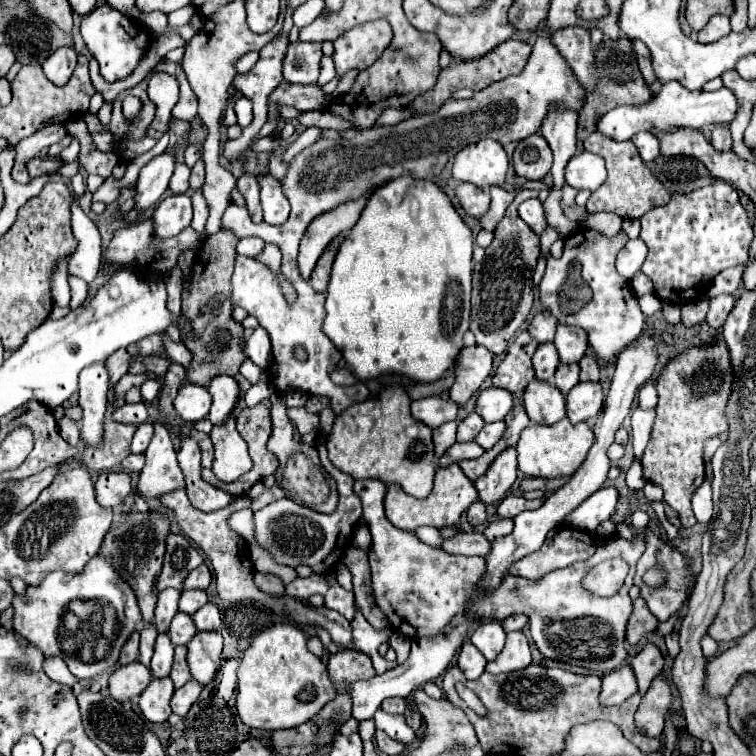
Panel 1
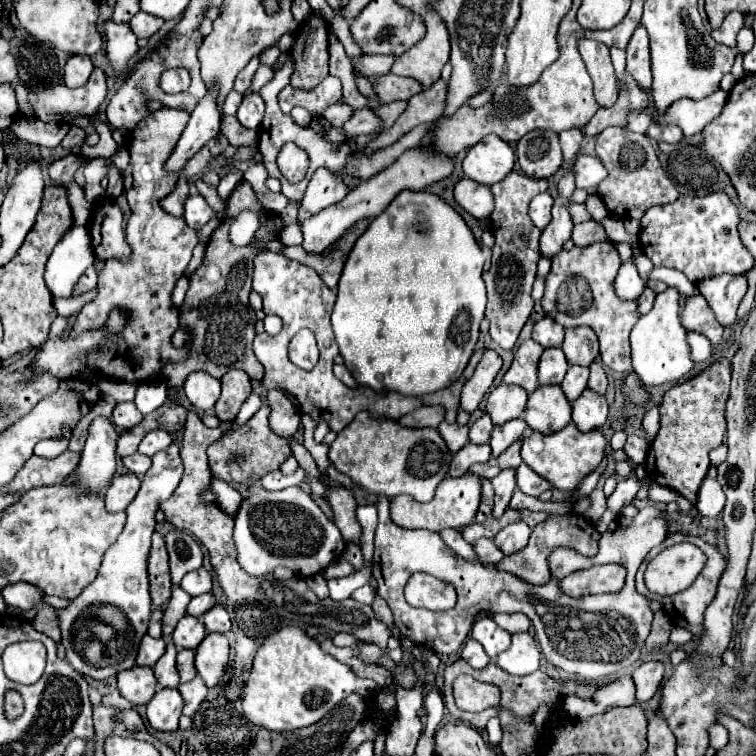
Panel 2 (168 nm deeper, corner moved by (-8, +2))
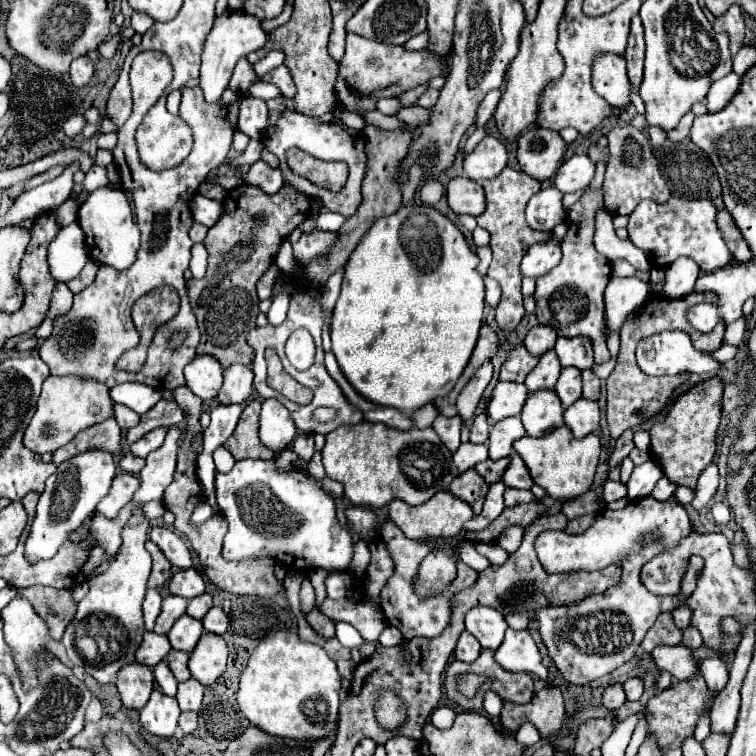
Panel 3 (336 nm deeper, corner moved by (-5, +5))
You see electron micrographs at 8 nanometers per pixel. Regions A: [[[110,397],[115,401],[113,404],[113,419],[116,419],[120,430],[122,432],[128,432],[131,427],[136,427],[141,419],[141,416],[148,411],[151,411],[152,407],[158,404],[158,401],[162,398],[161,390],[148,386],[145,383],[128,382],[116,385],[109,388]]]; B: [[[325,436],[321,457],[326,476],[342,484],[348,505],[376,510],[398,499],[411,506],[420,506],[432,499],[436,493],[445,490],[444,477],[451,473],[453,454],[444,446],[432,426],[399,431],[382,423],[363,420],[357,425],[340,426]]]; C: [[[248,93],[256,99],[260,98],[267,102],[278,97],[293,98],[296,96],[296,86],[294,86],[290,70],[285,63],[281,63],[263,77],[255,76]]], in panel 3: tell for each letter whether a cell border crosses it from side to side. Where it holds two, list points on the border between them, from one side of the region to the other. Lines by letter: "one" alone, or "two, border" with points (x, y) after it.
A: two, border (115, 404), (128, 406), (140, 416)
B: one
C: two, border (263, 77), (264, 81), (272, 82), (283, 96)

